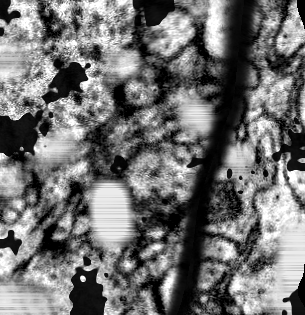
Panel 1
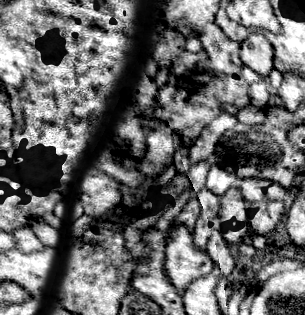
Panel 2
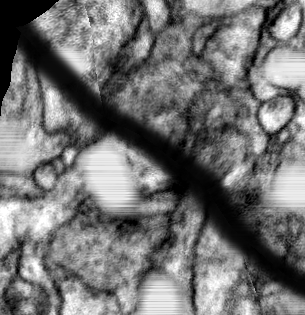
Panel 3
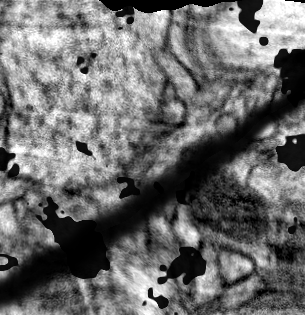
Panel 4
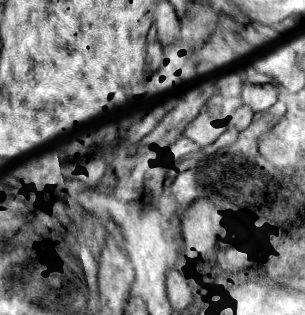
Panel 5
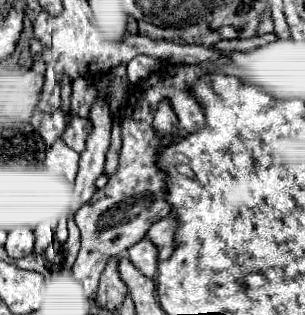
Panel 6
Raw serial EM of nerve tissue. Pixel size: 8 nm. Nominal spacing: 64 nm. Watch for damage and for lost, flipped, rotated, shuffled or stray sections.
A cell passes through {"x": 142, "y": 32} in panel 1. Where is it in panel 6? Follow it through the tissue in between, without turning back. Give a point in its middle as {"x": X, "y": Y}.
{"x": 141, "y": 253}

